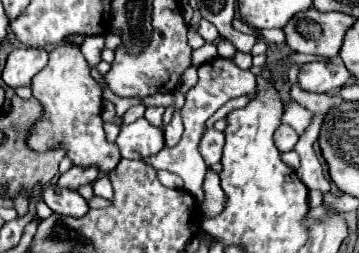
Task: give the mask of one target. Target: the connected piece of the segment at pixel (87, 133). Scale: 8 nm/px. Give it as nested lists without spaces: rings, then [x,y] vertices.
[[[61,44],[49,52],[47,66],[33,76],[31,82],[33,96],[41,102],[43,114],[29,129],[26,135],[27,146],[37,152],[49,152],[57,146],[65,148],[65,156],[73,166],[97,166],[103,174],[113,170],[119,160],[119,148],[109,142],[101,120],[101,100],[103,88],[89,74],[89,64],[77,46]]]

